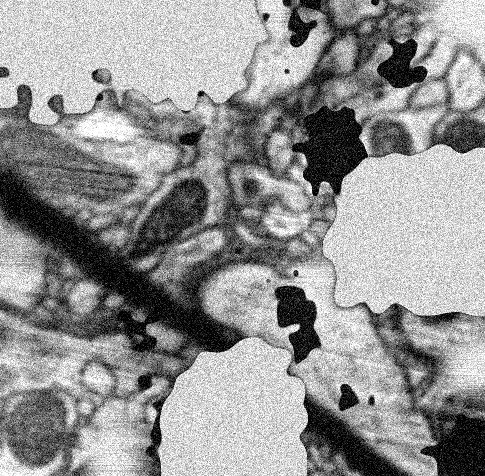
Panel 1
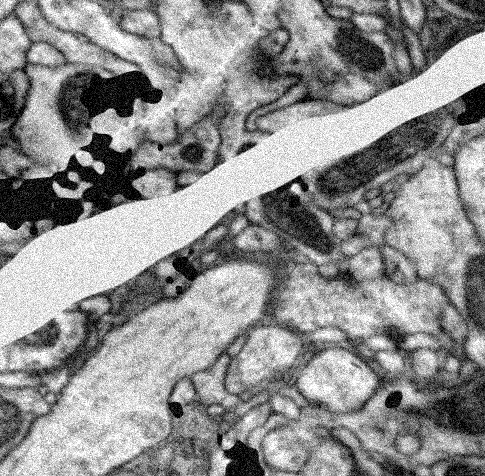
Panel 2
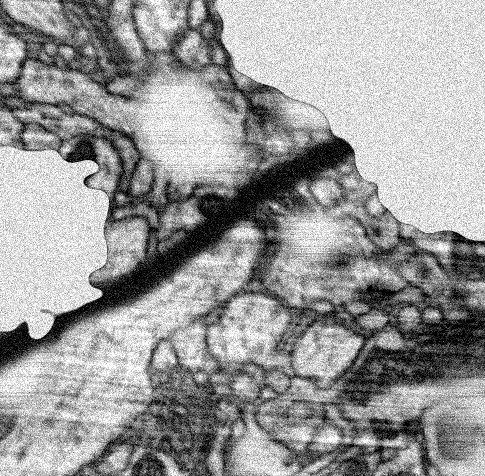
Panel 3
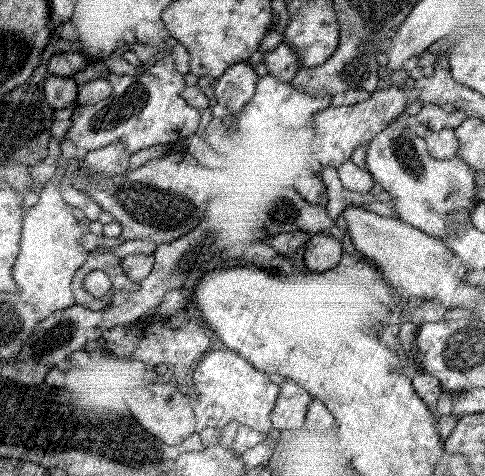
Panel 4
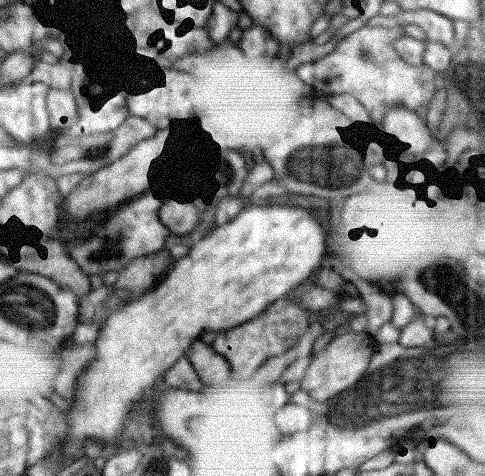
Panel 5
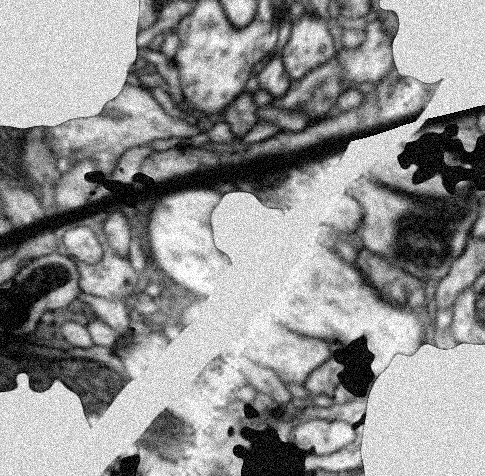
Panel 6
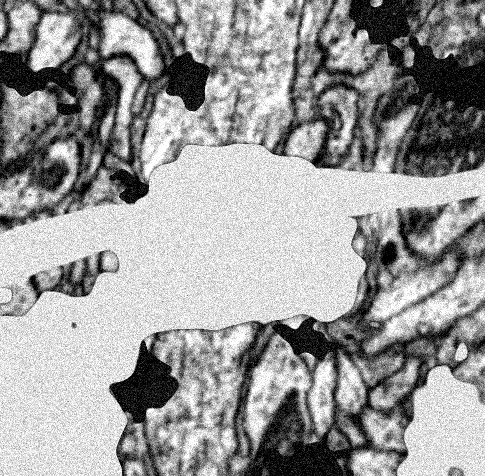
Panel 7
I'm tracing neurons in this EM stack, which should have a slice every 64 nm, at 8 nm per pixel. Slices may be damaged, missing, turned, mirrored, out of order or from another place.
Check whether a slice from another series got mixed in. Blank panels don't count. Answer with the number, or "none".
7

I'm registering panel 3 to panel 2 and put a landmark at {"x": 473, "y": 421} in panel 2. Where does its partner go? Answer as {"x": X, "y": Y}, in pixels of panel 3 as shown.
{"x": 456, "y": 364}

